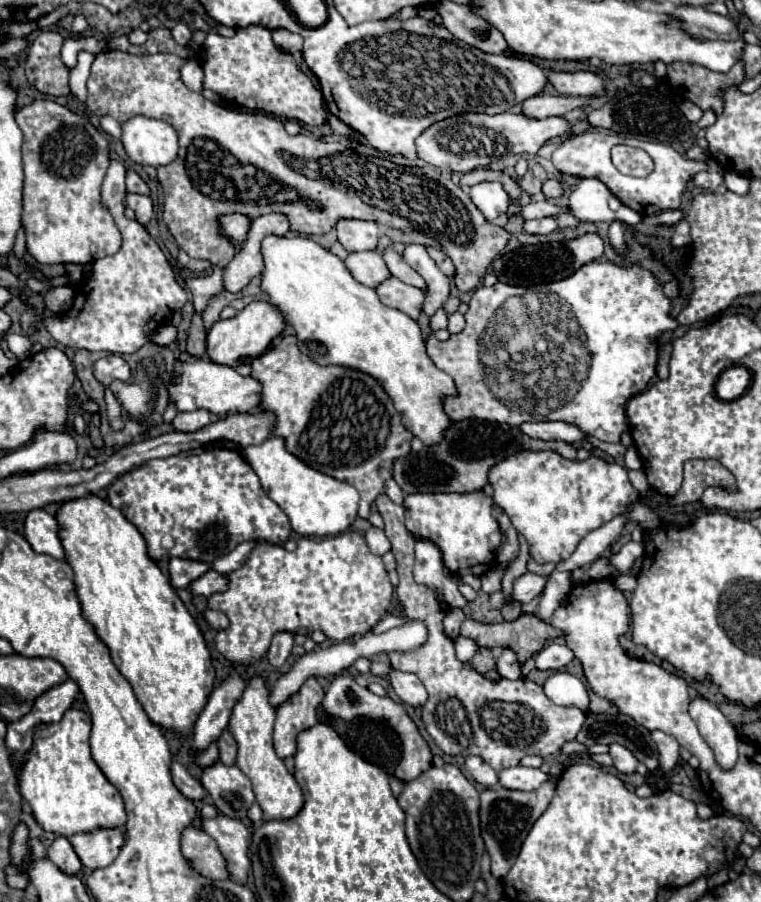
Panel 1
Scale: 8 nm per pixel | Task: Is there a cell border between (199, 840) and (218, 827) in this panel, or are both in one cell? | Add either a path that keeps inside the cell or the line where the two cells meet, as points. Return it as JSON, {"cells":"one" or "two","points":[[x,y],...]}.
{"cells":"two","points":[[199,825],[218,843],[218,848],[220,849],[220,852],[222,852],[223,857],[227,860],[227,869],[230,871],[229,879]]}

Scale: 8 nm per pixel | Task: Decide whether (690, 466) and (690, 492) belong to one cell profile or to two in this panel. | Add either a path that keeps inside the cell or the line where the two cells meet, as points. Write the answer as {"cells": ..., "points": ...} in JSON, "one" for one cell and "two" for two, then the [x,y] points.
{"cells":"one","points":[[689,479]]}

